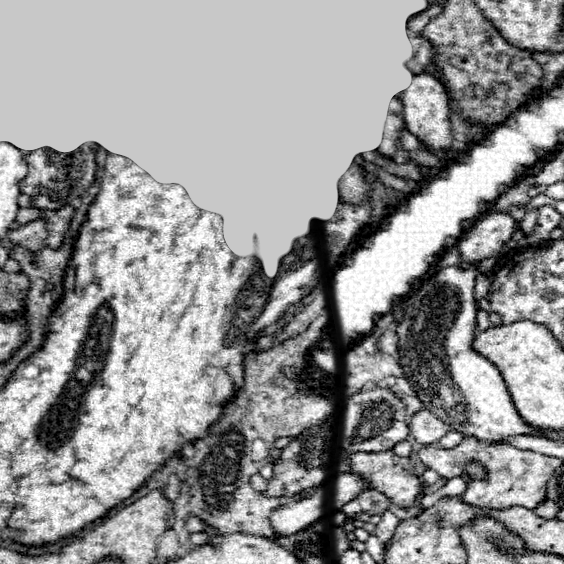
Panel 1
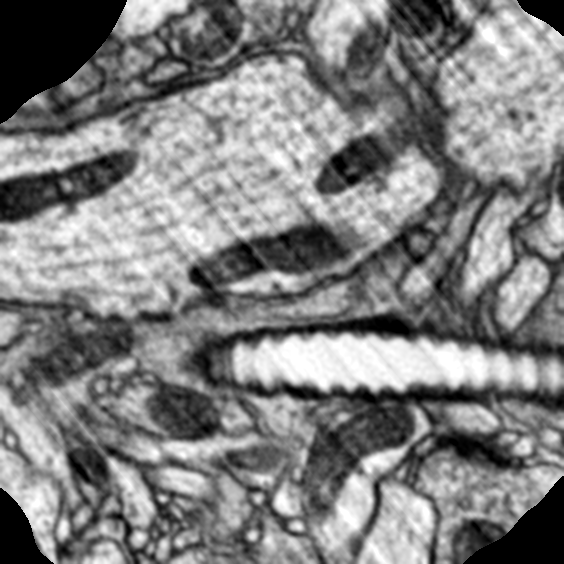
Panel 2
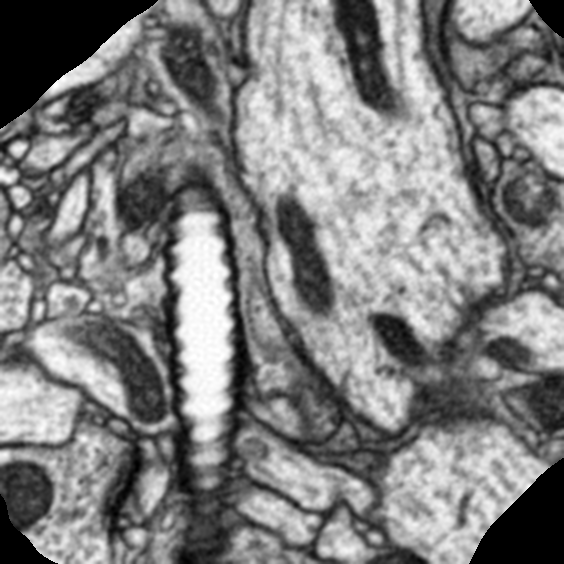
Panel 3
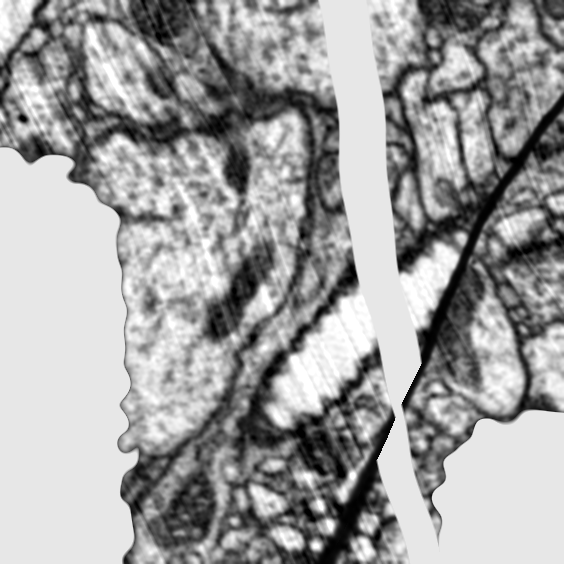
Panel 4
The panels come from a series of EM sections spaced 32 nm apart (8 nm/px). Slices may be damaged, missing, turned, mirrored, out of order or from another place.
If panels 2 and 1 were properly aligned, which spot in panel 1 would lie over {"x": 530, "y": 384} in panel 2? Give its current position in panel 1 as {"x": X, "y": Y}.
{"x": 504, "y": 169}

